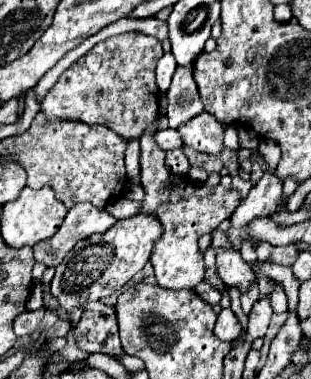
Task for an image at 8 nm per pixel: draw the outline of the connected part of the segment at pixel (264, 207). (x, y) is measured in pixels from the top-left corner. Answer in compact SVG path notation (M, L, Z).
M272 171L264 173L230 217L232 227L228 231L228 237L232 245L238 249L242 239L250 239L252 245L256 245L256 239L250 237L244 225L256 217L272 215L280 203L286 203L286 199L282 199L282 181L278 181L278 177Z

